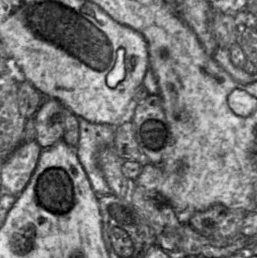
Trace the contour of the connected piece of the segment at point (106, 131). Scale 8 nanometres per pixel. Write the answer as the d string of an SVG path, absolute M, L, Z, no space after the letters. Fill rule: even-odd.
M78 117L80 137L76 153L93 191L98 196L113 194L98 165L98 153L105 146L115 145L115 128L94 124Z

